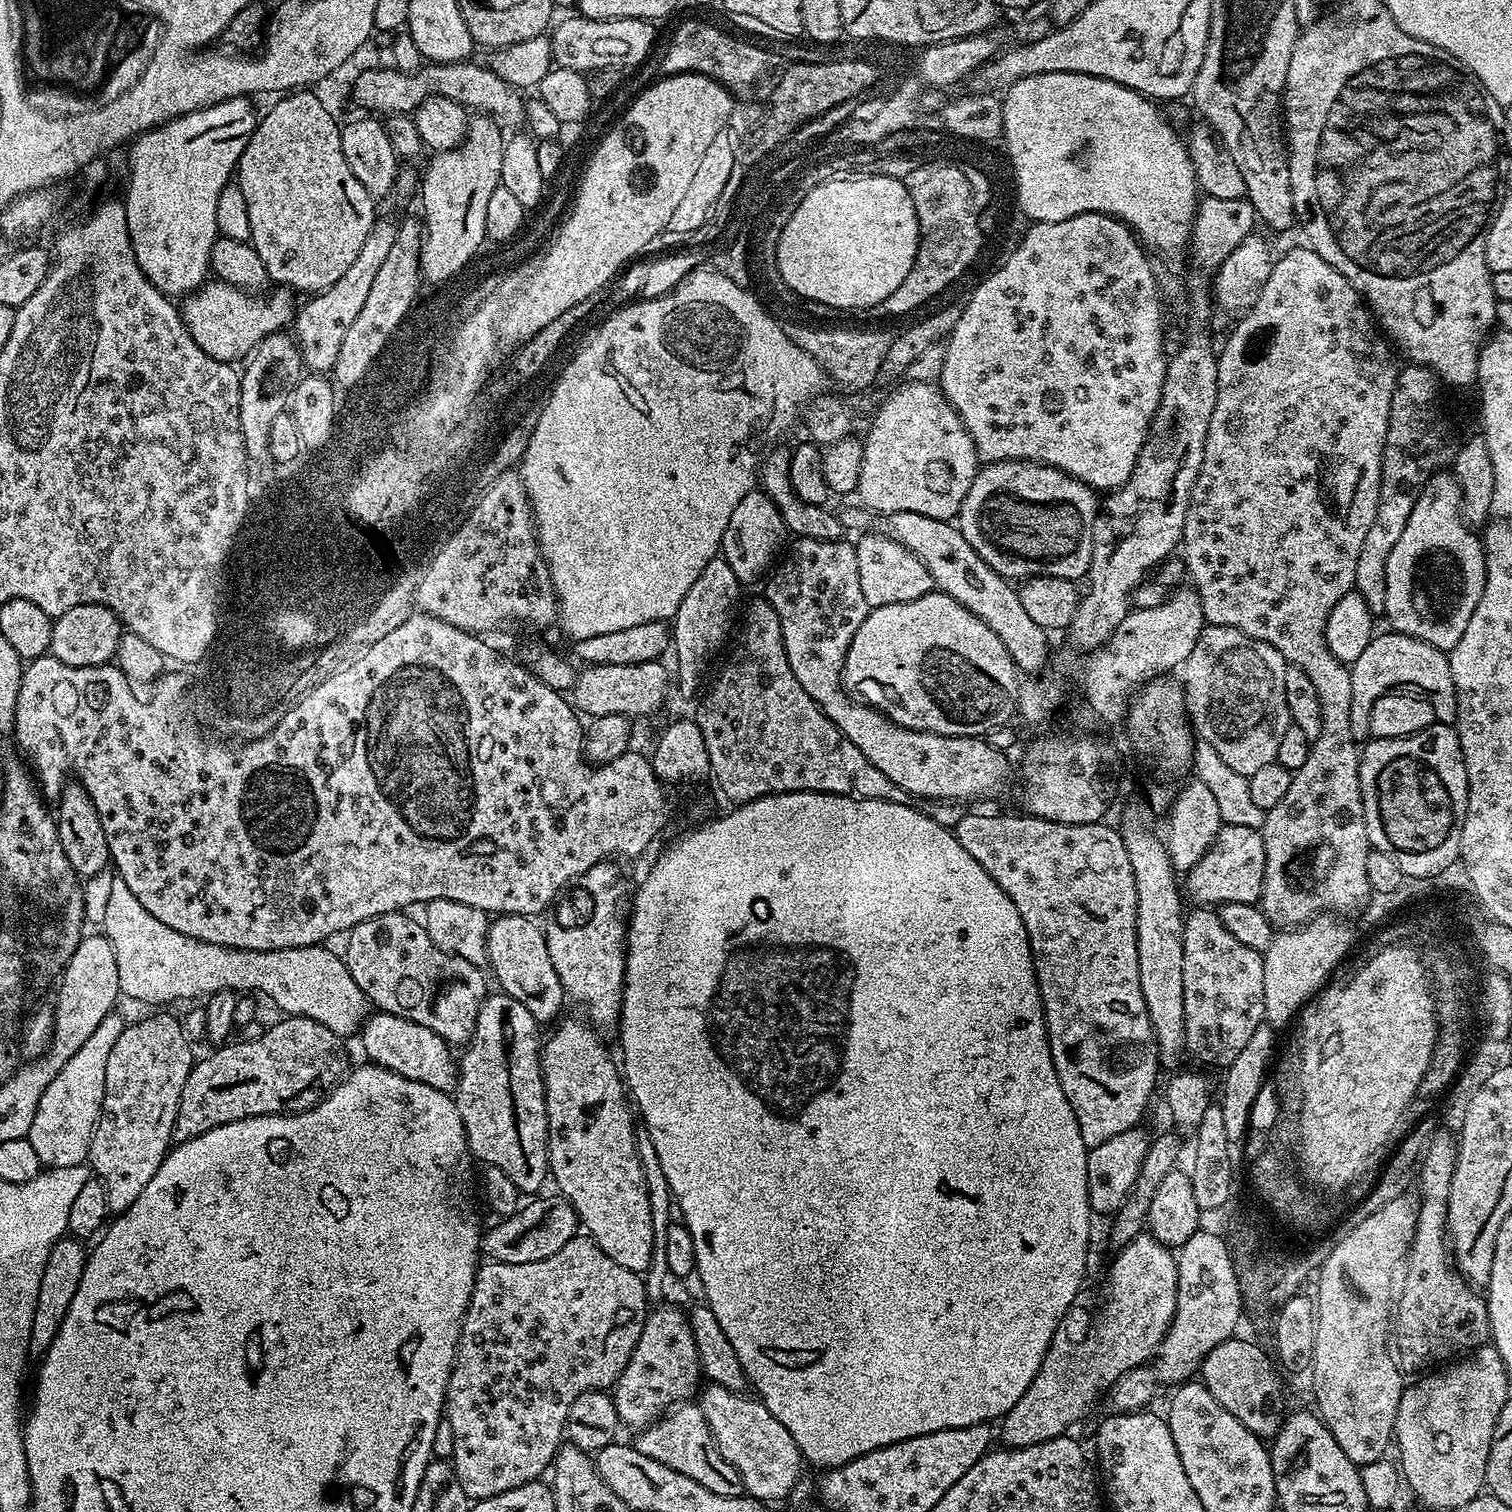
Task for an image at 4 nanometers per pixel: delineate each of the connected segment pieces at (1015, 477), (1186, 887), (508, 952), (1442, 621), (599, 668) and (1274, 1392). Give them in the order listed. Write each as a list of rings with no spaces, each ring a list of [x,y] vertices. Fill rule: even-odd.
[[[1003,460],[993,464],[984,464],[977,471],[970,490],[966,490],[966,498],[960,507],[958,527],[961,534],[966,538],[966,542],[970,542],[970,546],[974,546],[974,550],[978,550],[982,562],[986,562],[986,566],[990,566],[990,570],[994,570],[1009,582],[1023,582],[1032,579],[1033,576],[1053,576],[1054,578],[1066,578],[1076,582],[1079,581],[1079,576],[1080,579],[1087,577],[1088,567],[1092,561],[1092,527],[1098,511],[1098,496],[1097,500],[1096,496],[1097,493],[1087,484],[1074,479],[1073,476],[1067,476],[1065,472],[1052,468],[1049,464],[1038,464],[1035,460]]]
[[[1221,823],[1218,834],[1202,858],[1186,873],[1182,888],[1196,906],[1219,906],[1226,903],[1256,904],[1262,894],[1266,870],[1264,837],[1248,824]]]
[[[497,915],[488,925],[487,967],[492,968],[496,975],[496,980],[500,983],[499,991],[503,995],[522,1002],[522,1006],[526,1006],[526,1010],[534,1014],[537,1024],[548,1026],[561,1015],[560,1007],[566,1001],[566,993],[554,970],[554,962],[550,962],[544,928],[536,923],[530,916]]]
[[[1448,470],[1434,473],[1418,494],[1418,502],[1414,502],[1414,510],[1410,510],[1406,530],[1402,530],[1394,550],[1390,550],[1390,562],[1386,562],[1384,616],[1392,623],[1389,624],[1391,631],[1425,640],[1435,648],[1445,650],[1451,650],[1458,638],[1466,634],[1470,614],[1474,614],[1474,606],[1478,606],[1478,598],[1482,598],[1484,579],[1488,573],[1484,565],[1484,541],[1477,533],[1475,536],[1472,533],[1475,531],[1462,519],[1461,508],[1460,487],[1455,475]]]
[[[660,660],[638,662],[630,666],[590,664],[579,669],[576,685],[570,689],[570,700],[577,713],[585,717],[618,714],[629,718],[648,716],[664,704],[668,696],[670,668]],[[585,712],[585,713],[584,713]]]
[[[1233,1338],[1214,1346],[1214,1350],[1206,1354],[1204,1363],[1200,1365],[1198,1376],[1217,1402],[1230,1414],[1236,1415],[1243,1426],[1258,1437],[1271,1438],[1276,1435],[1286,1415],[1281,1373],[1274,1367],[1271,1355],[1268,1357],[1258,1345],[1240,1339]]]

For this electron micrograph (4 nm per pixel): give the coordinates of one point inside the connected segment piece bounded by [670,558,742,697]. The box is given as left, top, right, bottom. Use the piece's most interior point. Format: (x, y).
(701, 624)

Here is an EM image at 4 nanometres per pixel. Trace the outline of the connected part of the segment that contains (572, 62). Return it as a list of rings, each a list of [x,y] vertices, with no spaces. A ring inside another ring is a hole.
[[[579,14],[557,19],[550,32],[555,67],[591,74],[603,68],[636,68],[652,52],[656,40],[653,21],[638,18],[591,20]],[[556,28],[556,29],[555,29]]]

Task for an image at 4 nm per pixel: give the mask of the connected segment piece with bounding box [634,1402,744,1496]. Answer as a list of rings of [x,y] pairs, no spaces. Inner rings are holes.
[[[699,1403],[676,1404],[653,1424],[639,1429],[635,1436],[634,1447],[646,1454],[646,1458],[654,1458],[654,1462],[662,1462],[662,1466],[670,1466],[670,1470],[678,1470],[678,1474],[694,1478],[694,1482],[706,1486],[706,1490],[714,1490],[714,1494],[727,1496],[738,1496],[744,1492],[742,1478],[738,1478],[738,1470],[734,1470],[734,1466],[730,1466],[730,1462],[722,1458]]]

